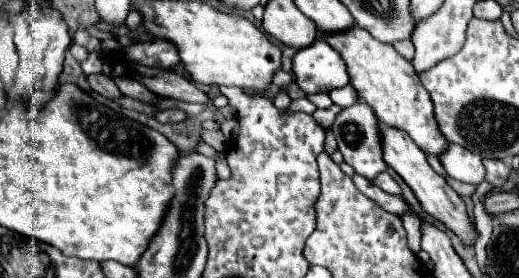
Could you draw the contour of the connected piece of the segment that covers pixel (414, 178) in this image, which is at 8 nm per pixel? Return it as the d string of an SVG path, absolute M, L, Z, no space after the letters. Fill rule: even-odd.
M381 125L381 149L383 149L385 163L389 167L393 167L403 177L403 181L413 189L413 193L421 201L425 213L429 213L431 217L435 217L443 225L447 225L451 231L455 231L463 243L475 243L477 241L479 235L467 219L467 211L465 211L461 197L447 185L447 181L439 173L435 173L431 169L425 153L415 145L415 141L403 129L393 129L393 127Z

